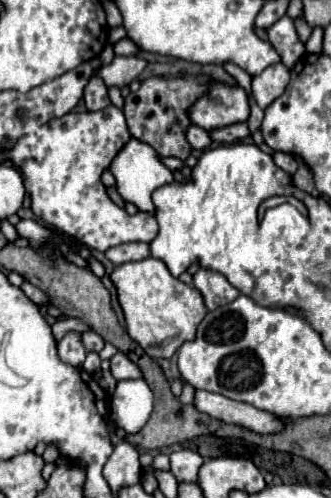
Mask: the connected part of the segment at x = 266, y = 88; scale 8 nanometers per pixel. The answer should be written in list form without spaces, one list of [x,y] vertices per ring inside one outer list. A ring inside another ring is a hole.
[[[273,64],[265,68],[261,74],[253,76],[253,98],[257,104],[265,110],[275,98],[283,94],[283,90],[289,84],[289,68],[279,64]]]

